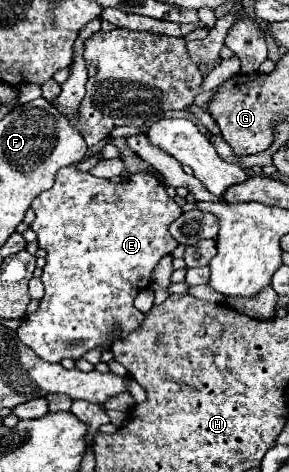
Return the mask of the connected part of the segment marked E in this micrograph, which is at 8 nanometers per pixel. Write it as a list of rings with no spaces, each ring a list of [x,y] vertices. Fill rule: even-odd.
[[[77,166],[61,168],[55,176],[55,184],[41,192],[31,208],[35,212],[31,230],[37,234],[39,248],[47,250],[47,264],[41,274],[45,296],[41,298],[39,310],[21,320],[17,328],[19,340],[47,362],[61,362],[63,358],[79,360],[93,348],[109,350],[107,340],[127,336],[145,320],[145,314],[133,306],[133,300],[151,284],[155,264],[179,246],[169,234],[169,224],[177,220],[181,208],[169,198],[165,186],[153,174],[129,174],[125,182],[113,184],[89,172],[81,172]],[[71,340],[81,340],[81,346],[69,346]]]

